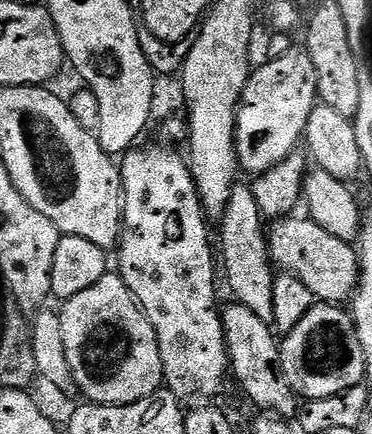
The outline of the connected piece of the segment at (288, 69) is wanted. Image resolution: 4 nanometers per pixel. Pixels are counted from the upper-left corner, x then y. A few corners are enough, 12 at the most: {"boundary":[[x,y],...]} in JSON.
{"boundary":[[302,45],[252,69],[235,117],[251,176],[296,153],[319,97]]}

